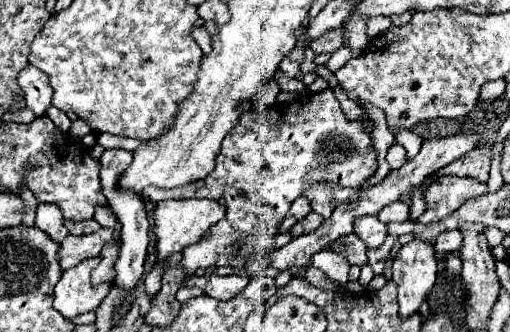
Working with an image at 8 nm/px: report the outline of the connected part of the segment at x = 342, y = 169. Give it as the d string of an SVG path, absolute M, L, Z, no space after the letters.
M325 88L319 94L305 94L299 100L275 104L261 112L243 112L237 128L225 136L215 160L215 170L205 180L173 190L149 186L141 196L155 204L165 198L195 198L201 190L201 198L225 204L225 218L201 240L183 250L181 268L185 276L191 278L199 268L243 268L249 254L269 252L279 222L285 218L291 202L299 198L307 186L319 180L331 180L359 188L377 170L375 158L377 154L369 132L365 132L359 122L349 122L331 88Z

